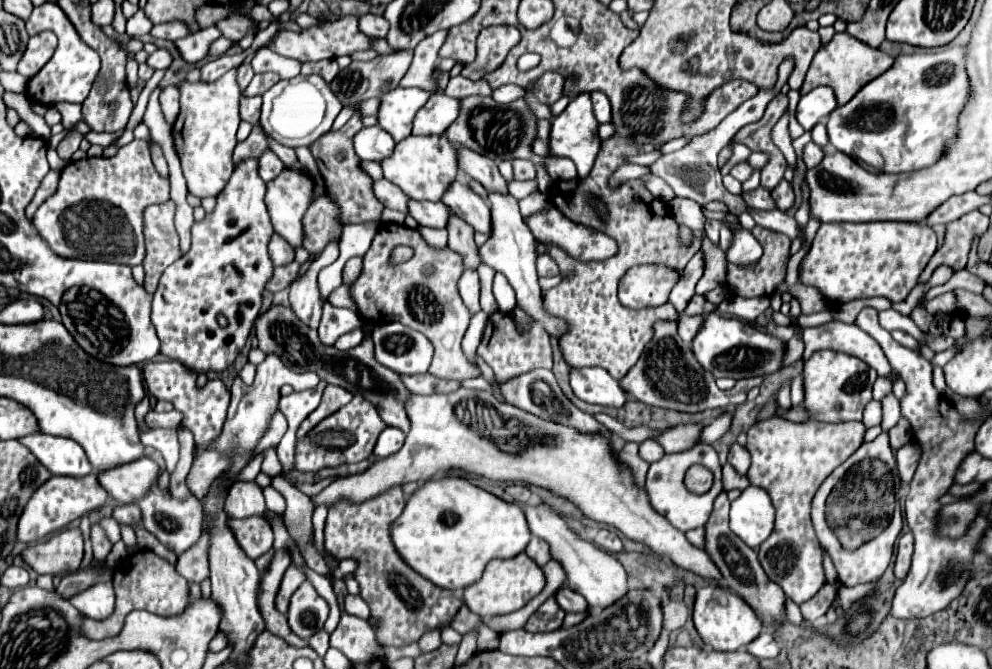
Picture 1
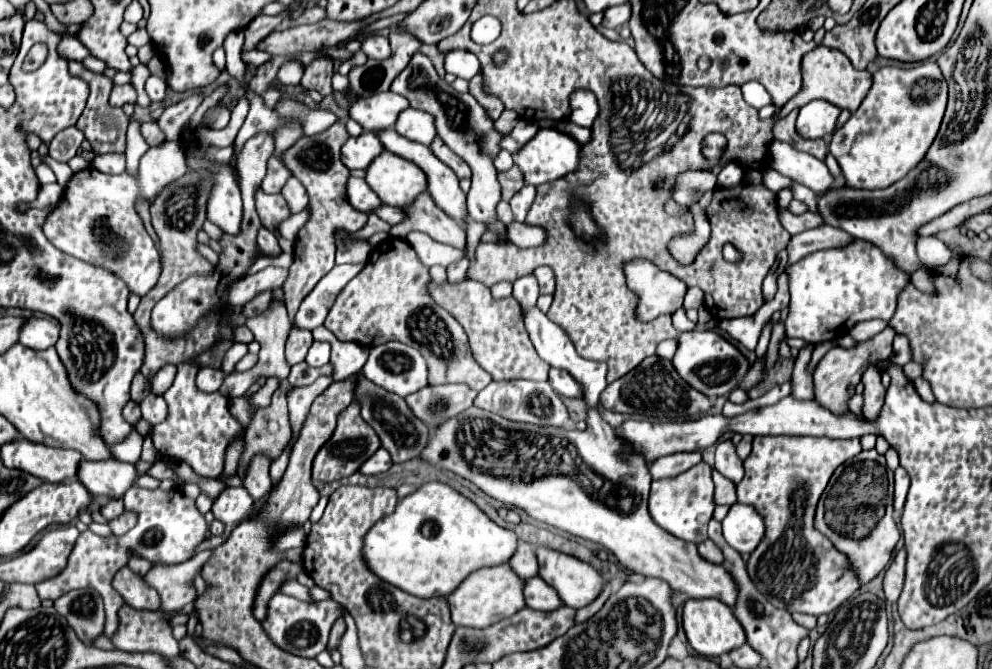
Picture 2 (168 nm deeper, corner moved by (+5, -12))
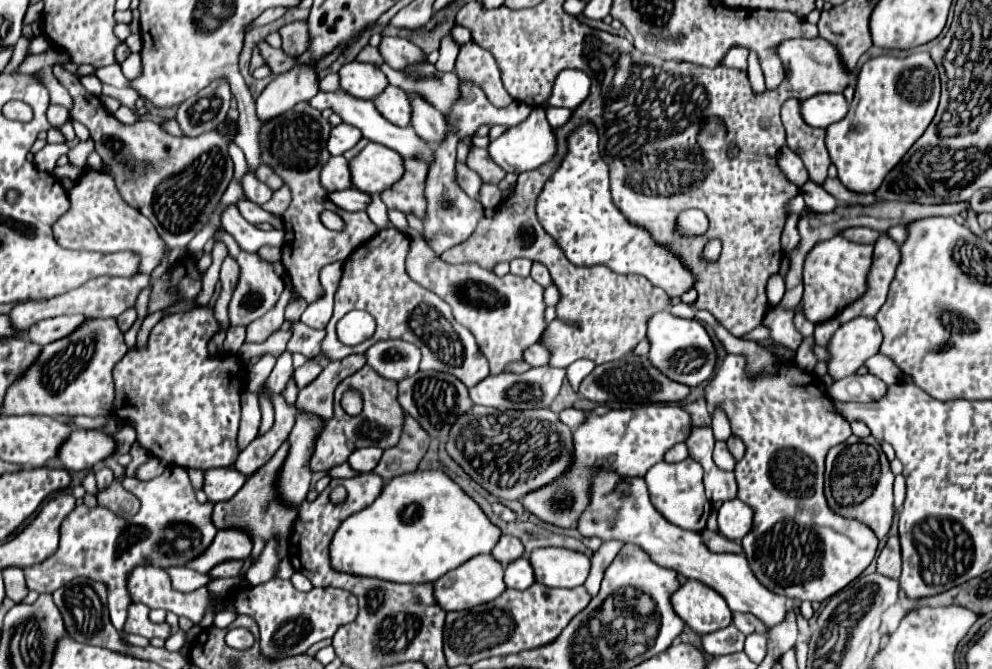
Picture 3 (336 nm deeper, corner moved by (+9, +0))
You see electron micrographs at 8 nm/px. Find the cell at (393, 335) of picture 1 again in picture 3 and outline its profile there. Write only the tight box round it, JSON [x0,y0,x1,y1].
[367,342,421,380]

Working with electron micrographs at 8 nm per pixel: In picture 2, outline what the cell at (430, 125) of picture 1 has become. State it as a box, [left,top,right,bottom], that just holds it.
[395,108,437,146]

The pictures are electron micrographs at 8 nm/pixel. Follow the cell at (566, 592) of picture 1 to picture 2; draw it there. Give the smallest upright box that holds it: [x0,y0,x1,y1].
[523,576,563,612]

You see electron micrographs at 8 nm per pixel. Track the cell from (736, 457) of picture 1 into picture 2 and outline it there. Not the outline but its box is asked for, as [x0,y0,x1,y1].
[715,440,743,484]

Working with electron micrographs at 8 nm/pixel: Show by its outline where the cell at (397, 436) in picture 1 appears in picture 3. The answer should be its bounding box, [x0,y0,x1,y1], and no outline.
[347,448,383,472]

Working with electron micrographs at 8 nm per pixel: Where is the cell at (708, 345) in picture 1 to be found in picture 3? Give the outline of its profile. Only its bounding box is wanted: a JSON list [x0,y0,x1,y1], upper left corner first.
[647,310,715,388]

